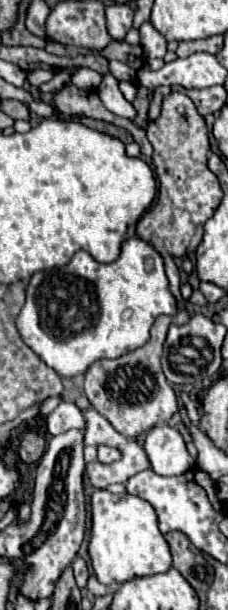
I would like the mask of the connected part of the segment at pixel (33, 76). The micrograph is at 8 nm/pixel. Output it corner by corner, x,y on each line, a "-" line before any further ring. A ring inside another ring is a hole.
36,69
36,71
30,71
30,73
28,73
28,83
30,83
32,87
40,87
40,85
48,83
52,77
54,77
54,73
52,73
52,71

